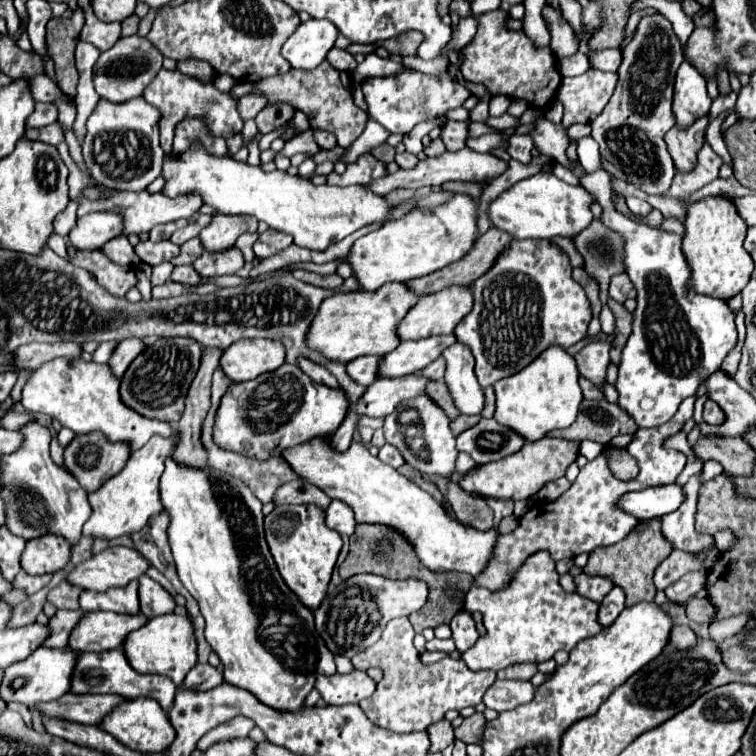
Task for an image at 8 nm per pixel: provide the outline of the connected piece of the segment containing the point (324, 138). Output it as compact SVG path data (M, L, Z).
M312 130L312 132L314 132L314 140L320 148L330 150L336 146L336 136L332 132L324 132L324 130Z

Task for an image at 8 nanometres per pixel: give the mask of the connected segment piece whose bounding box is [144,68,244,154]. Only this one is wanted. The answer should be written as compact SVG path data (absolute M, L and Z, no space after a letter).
M162 68L158 72L158 76L150 82L150 86L144 90L144 100L148 104L156 106L162 114L158 128L160 128L160 144L166 154L172 150L172 138L174 138L176 124L180 120L184 120L186 116L204 116L212 134L222 136L222 138L230 138L230 136L238 134L244 126L244 120L238 112L238 98L234 98L230 92L216 90L214 82L202 82L202 80L182 74L178 70Z

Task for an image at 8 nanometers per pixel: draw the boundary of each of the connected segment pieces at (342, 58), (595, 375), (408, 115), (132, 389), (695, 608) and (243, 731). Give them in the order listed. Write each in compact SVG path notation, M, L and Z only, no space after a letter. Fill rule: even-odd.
M336 46L328 52L326 60L328 60L336 70L346 70L346 72L352 72L352 70L358 66L358 62L354 60L354 56L352 56L350 52L346 52L346 50L342 50L342 48L336 48Z
M592 342L574 356L580 374L590 382L594 382L598 388L602 388L606 378L606 366L610 362L608 352L610 352L610 344Z
M406 70L386 78L370 78L366 84L362 84L362 90L370 118L382 124L390 134L402 136L408 134L420 122L442 120L450 110L460 108L470 96L470 90L458 80L452 80L448 74L430 76L414 70Z
M162 338L146 346L144 352L132 360L122 376L120 394L124 404L130 404L130 408L140 412L142 416L160 418L176 424L184 412L184 400L198 372L200 356L202 346L196 344L196 340L192 338Z
M700 590L696 596L690 598L690 602L686 606L686 614L690 620L696 620L696 622L712 622L714 608L708 604L704 590Z
M236 716L220 726L216 726L212 732L208 732L208 736L204 736L204 740L200 740L198 750L208 750L208 746L212 746L214 742L220 740L230 740L230 738L246 738L250 734L250 730L254 728L254 720L246 718L246 716Z

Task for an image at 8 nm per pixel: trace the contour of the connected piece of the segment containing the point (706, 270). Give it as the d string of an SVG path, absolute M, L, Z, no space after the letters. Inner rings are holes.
M710 196L692 202L686 212L686 234L682 242L684 256L692 266L692 288L706 296L728 300L738 294L750 280L754 270L752 256L742 248L746 238L746 222L738 214L730 196Z

